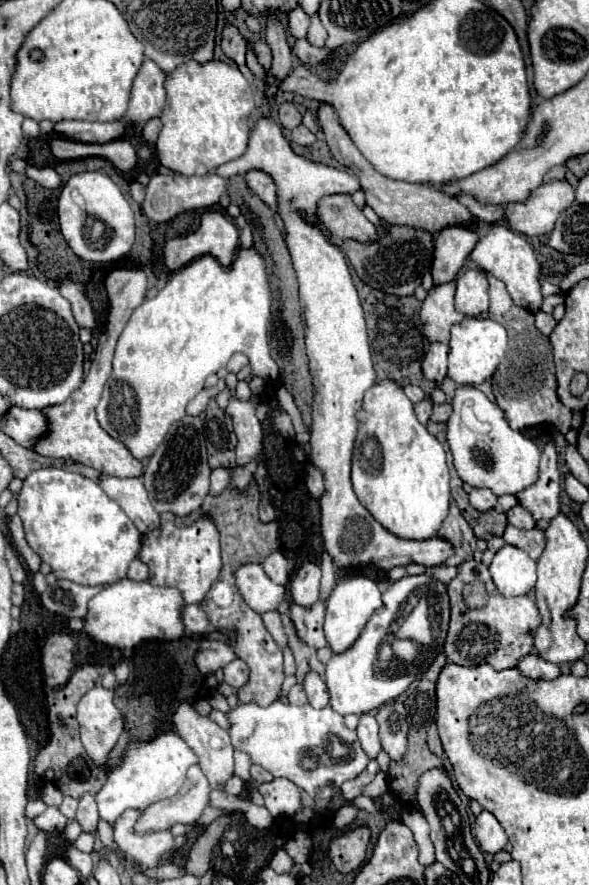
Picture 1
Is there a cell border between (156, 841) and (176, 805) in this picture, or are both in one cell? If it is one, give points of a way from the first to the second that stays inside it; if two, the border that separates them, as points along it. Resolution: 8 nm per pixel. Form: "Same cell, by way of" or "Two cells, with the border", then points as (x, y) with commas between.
Two cells, with the border (141, 811), (140, 819), (138, 819), (136, 821), (136, 824), (133, 826), (133, 832), (144, 834), (170, 830)

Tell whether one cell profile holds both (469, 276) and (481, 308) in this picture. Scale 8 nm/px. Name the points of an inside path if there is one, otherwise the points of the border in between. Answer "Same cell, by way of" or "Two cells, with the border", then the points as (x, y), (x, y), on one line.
Same cell, by way of (476, 295)

